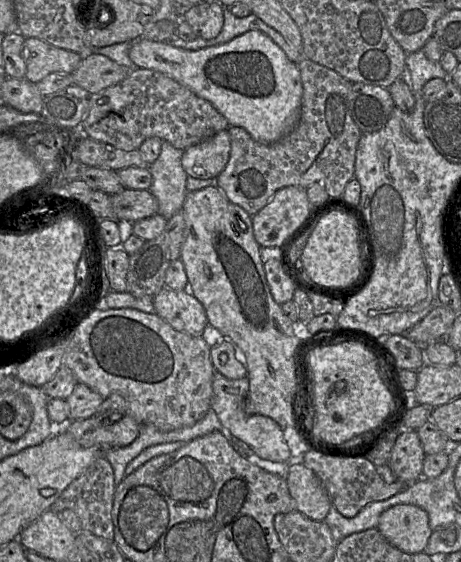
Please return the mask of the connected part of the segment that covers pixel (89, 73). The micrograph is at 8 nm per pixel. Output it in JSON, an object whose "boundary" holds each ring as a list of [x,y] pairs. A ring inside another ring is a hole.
{"boundary":[[[91,54],[82,58],[80,65],[71,75],[74,85],[94,94],[120,83],[130,72],[131,69],[103,55]]]}

